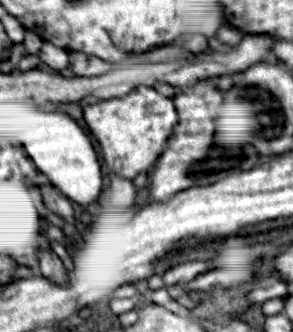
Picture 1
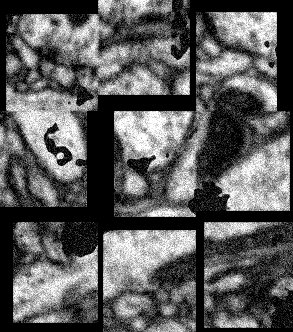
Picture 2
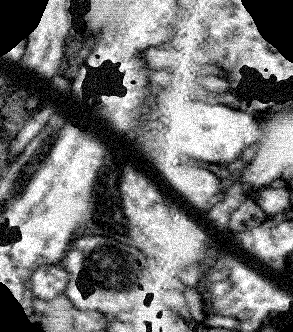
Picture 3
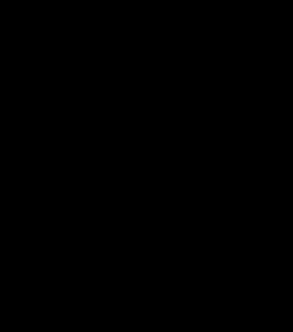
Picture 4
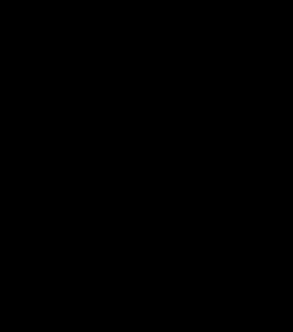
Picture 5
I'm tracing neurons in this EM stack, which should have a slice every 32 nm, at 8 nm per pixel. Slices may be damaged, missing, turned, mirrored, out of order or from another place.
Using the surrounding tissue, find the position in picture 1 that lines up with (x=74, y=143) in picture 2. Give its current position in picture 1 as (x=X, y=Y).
(x=84, y=162)

